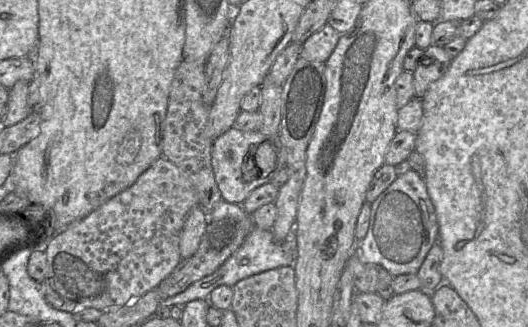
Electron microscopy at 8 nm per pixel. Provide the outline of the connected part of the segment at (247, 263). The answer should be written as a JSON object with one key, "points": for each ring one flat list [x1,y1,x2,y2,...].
{"points":[[253,228,247,235,242,245,212,274,191,284,185,291,162,300,160,307,173,307,186,304,193,300,206,299,209,294,218,286,226,285,233,287,238,281,251,275,261,273,282,266,293,266,296,259,295,234,282,243,275,240,272,230]]}

